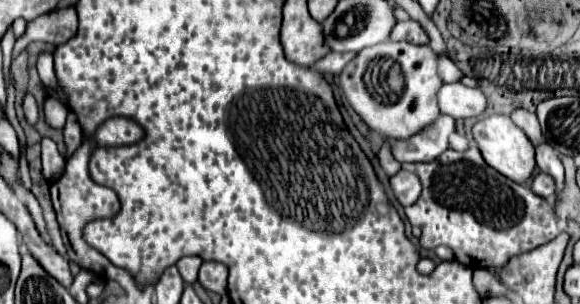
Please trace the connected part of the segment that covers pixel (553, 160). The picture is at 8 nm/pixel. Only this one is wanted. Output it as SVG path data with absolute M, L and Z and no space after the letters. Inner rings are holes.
M541 141L539 145L535 145L535 153L537 153L537 167L543 173L549 173L551 177L555 177L555 181L557 181L557 193L559 193L563 189L563 165L561 165L559 157L551 149L551 145L547 145L545 141Z

